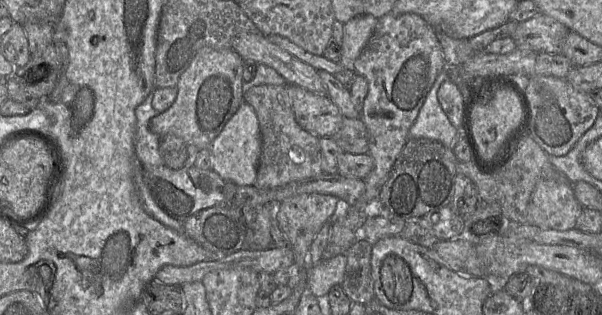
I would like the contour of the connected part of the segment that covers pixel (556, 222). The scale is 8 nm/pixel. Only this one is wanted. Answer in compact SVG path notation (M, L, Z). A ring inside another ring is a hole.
M544 179L536 185L527 207L527 224L567 231L576 227L584 207L574 196L573 184Z

